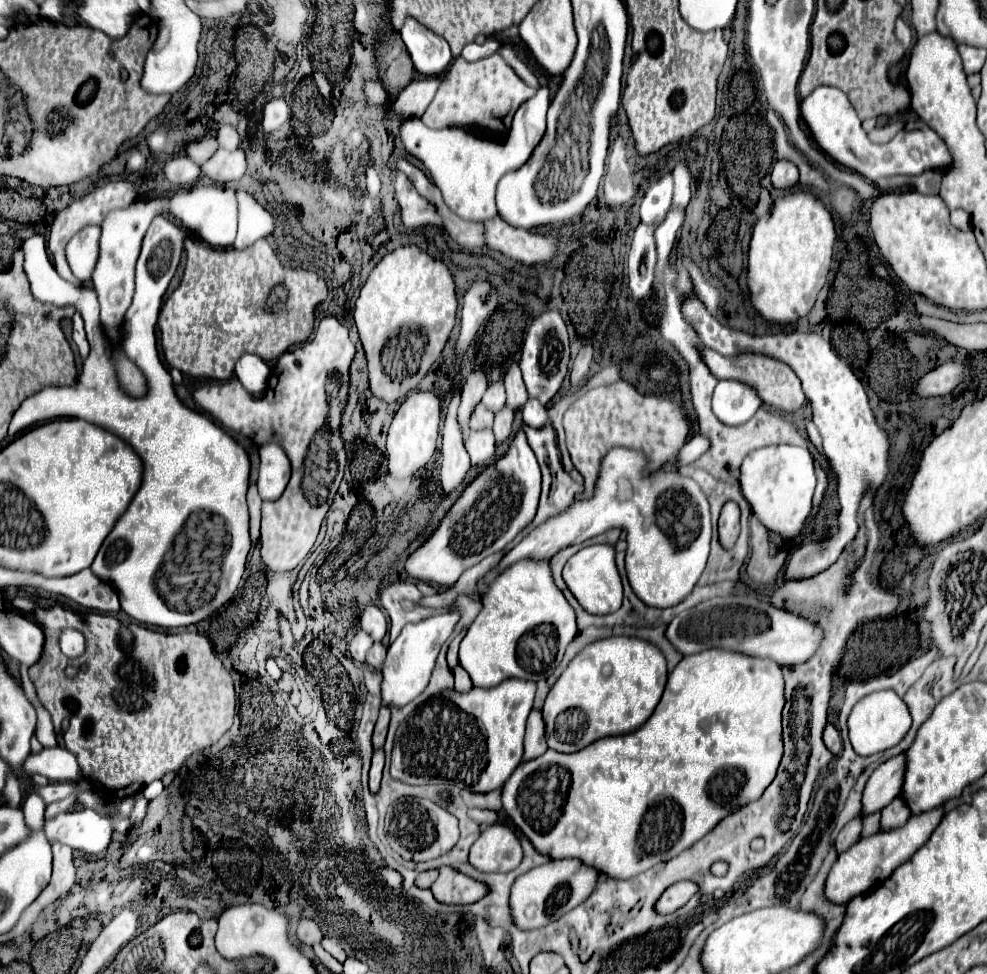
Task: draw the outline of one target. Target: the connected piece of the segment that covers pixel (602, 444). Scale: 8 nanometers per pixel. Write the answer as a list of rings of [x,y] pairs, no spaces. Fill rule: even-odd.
[[[618,382],[600,386],[580,396],[564,414],[566,446],[572,456],[574,468],[584,476],[584,498],[594,496],[594,486],[600,472],[600,462],[612,446],[638,450],[646,456],[644,472],[656,472],[664,462],[674,460],[690,434],[690,420],[684,408],[664,396],[644,396],[632,384]]]

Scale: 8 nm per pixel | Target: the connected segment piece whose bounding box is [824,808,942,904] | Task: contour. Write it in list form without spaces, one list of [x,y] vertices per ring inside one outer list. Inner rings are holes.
[[[936,808],[920,816],[910,816],[906,826],[902,828],[878,832],[870,838],[860,838],[858,844],[854,844],[854,848],[850,848],[848,852],[840,854],[836,864],[832,866],[824,884],[826,900],[832,904],[846,904],[854,896],[880,886],[886,878],[890,878],[890,874],[894,872],[894,868],[898,868],[898,864],[906,862],[930,838],[930,834],[940,824],[940,820],[942,820],[942,808]]]

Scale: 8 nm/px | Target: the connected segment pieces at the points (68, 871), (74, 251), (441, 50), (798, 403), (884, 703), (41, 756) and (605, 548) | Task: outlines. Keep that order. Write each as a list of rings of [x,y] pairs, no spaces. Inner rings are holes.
[[[54,842],[52,844],[52,854],[54,854],[54,872],[52,872],[52,880],[50,884],[42,890],[42,894],[24,910],[22,918],[20,918],[20,924],[4,934],[4,942],[10,942],[18,936],[22,936],[38,918],[38,914],[48,906],[52,904],[54,900],[58,900],[60,896],[64,896],[72,884],[74,884],[74,876],[76,876],[76,868],[72,864],[72,848],[70,846],[64,846],[64,844],[58,844]]]
[[[86,226],[80,232],[76,232],[66,244],[68,266],[72,274],[84,284],[90,282],[94,264],[98,260],[98,236],[100,226]]]
[[[414,18],[404,22],[404,30],[400,30],[402,42],[414,62],[414,68],[424,76],[442,74],[452,62],[452,52],[448,42],[430,32],[426,26],[418,24]]]
[[[706,350],[706,352],[702,352],[702,362],[708,366],[708,370],[718,380],[736,380],[736,382],[748,384],[750,388],[756,390],[758,398],[766,406],[772,406],[780,412],[794,414],[794,412],[800,412],[808,404],[808,398],[804,396],[804,392],[800,388],[798,376],[794,376],[792,368],[786,368],[786,364],[782,364],[778,360],[770,360],[770,358],[758,356],[758,354],[742,354],[742,356],[734,356],[734,358],[724,358],[724,356],[718,356],[718,352],[714,352],[714,350]]]
[[[882,690],[864,696],[850,712],[848,716],[848,730],[850,730],[850,742],[856,754],[860,756],[872,756],[876,752],[884,752],[892,746],[896,746],[906,732],[910,730],[912,718],[904,704],[904,700],[894,690]]]
[[[42,748],[38,754],[30,754],[22,768],[22,772],[26,772],[26,776],[34,776],[34,774],[42,774],[52,782],[78,782],[82,780],[76,756],[72,752],[68,752],[66,748]]]
[[[596,544],[576,552],[564,566],[564,582],[578,604],[590,614],[604,616],[608,612],[616,612],[622,606],[622,582],[614,562],[614,546]]]

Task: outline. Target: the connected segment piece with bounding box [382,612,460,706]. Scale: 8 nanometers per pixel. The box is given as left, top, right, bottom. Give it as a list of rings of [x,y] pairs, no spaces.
[[[442,612],[436,616],[430,616],[426,620],[420,620],[416,624],[406,624],[400,636],[388,646],[388,656],[382,668],[382,704],[386,706],[406,706],[412,702],[430,680],[430,674],[436,664],[436,656],[442,648],[442,644],[452,634],[454,626],[458,624],[460,614],[458,612]]]

